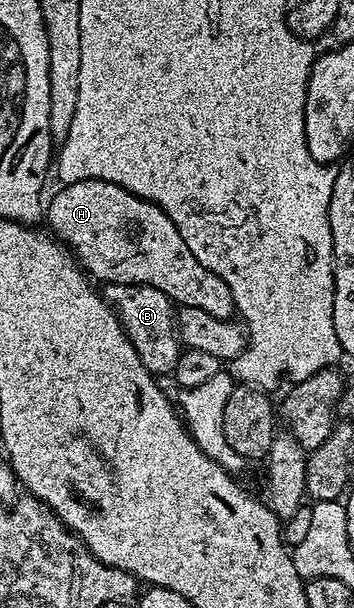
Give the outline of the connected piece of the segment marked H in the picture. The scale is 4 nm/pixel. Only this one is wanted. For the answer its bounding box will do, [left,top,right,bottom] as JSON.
[47,180,234,320]

